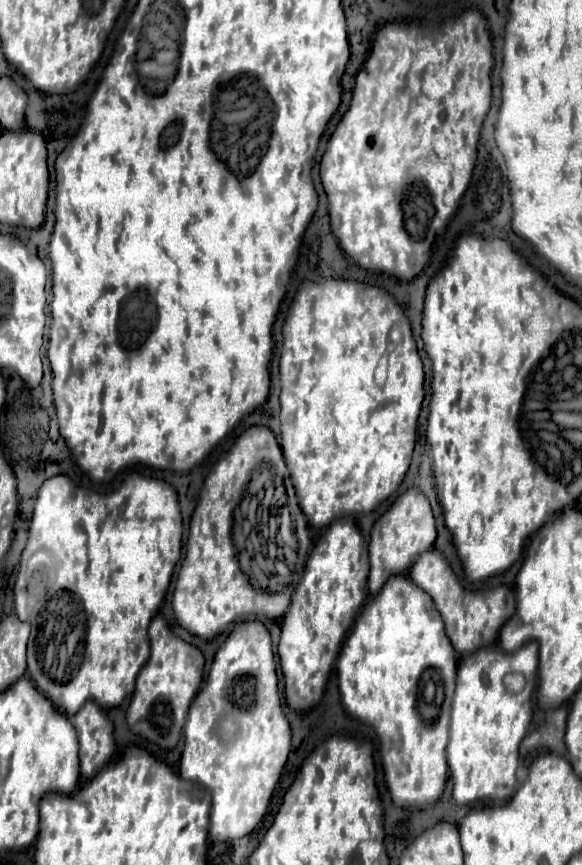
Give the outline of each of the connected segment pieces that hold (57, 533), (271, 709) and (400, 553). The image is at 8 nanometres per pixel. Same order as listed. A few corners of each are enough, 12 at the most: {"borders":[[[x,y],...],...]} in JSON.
{"borders":[[[165,480],[39,488],[13,590],[29,678],[115,708],[179,560]],[[241,622],[183,728],[213,842],[263,820],[289,758],[273,640]],[[419,488],[403,492],[373,524],[369,590],[435,542]]]}

